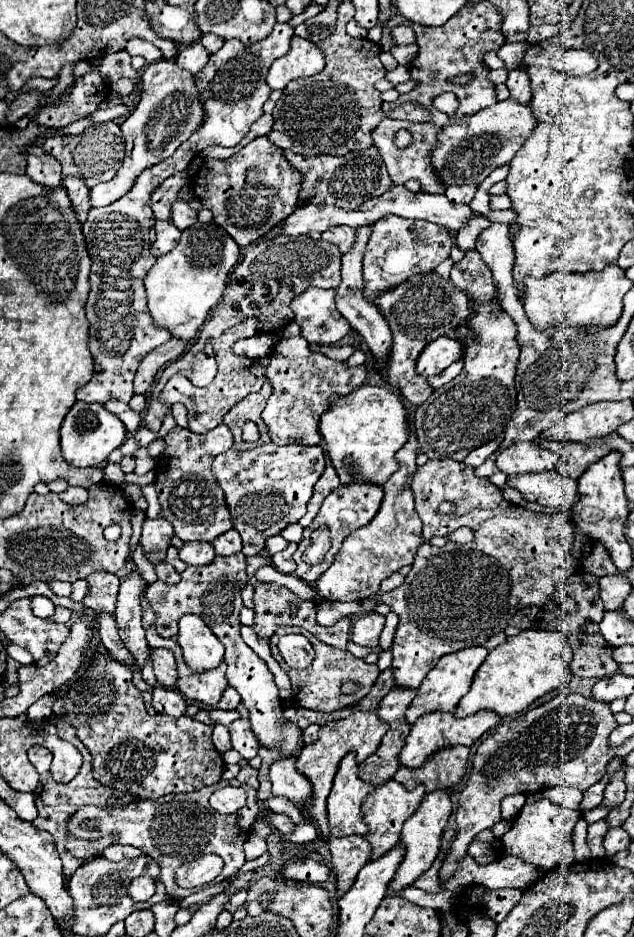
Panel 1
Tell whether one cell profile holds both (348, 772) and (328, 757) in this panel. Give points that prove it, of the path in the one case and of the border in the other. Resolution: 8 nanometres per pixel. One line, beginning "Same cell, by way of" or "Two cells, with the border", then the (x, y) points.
Two cells, with the border (331, 837), (326, 806), (341, 759), (344, 759), (345, 755), (354, 753), (359, 765)

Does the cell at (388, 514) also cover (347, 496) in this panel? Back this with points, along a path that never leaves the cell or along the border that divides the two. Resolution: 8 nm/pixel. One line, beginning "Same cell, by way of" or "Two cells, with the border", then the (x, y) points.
Two cells, with the border (324, 573), (334, 562), (338, 550), (342, 547), (342, 542), (352, 532), (363, 528), (376, 517), (384, 495), (383, 487)

